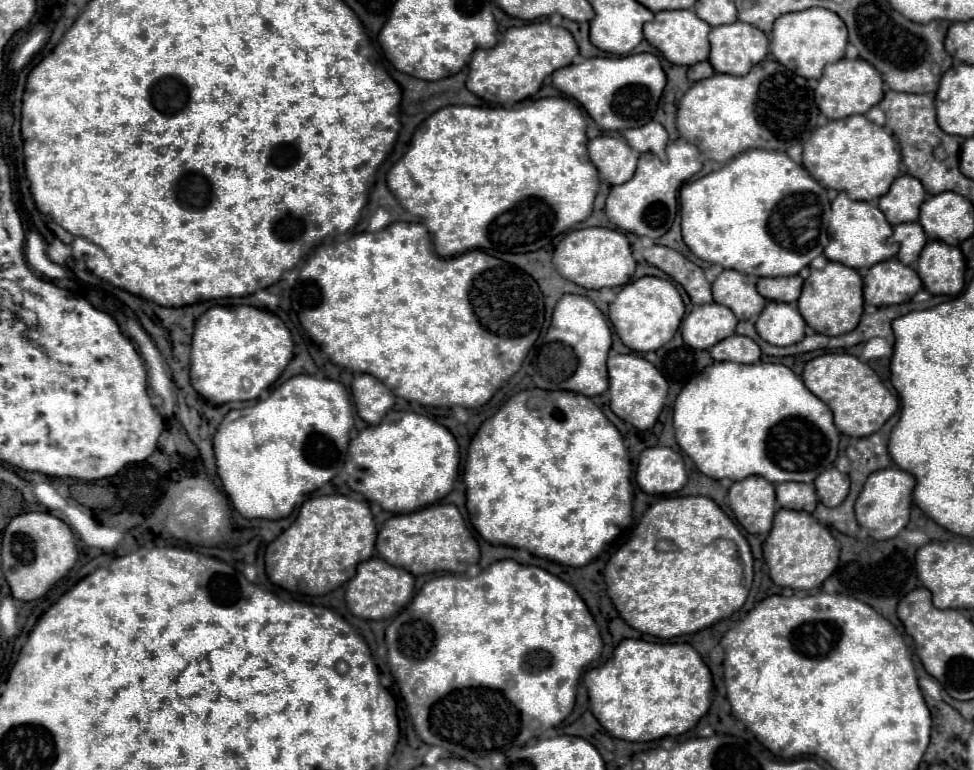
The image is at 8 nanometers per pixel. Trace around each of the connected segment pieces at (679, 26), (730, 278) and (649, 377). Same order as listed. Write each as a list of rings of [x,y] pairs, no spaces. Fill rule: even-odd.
[[[669,10],[669,12],[657,12],[653,22],[645,24],[643,34],[645,40],[657,48],[671,64],[679,64],[679,66],[691,66],[697,62],[707,60],[709,56],[709,34],[711,26],[705,24],[693,10]]]
[[[723,270],[713,282],[713,298],[727,306],[737,320],[753,320],[761,314],[767,300],[757,292],[751,276],[737,270]]]
[[[617,354],[609,356],[607,360],[609,368],[609,394],[611,394],[611,410],[625,422],[633,424],[637,430],[649,430],[667,396],[667,380],[661,376],[661,372],[647,362],[641,356],[635,354]]]

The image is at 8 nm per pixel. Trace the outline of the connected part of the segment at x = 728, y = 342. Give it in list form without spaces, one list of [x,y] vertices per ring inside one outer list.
[[[733,334],[717,342],[709,352],[715,362],[741,362],[741,364],[755,364],[759,362],[761,356],[759,346],[751,338],[739,334]]]

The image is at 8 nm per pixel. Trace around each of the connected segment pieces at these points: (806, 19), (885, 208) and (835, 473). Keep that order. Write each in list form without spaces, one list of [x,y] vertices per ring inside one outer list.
[[[809,8],[803,12],[783,14],[775,20],[771,32],[771,52],[777,62],[781,62],[791,72],[805,78],[819,78],[823,68],[845,56],[847,28],[843,20],[825,8]]]
[[[899,176],[889,192],[879,198],[879,208],[891,226],[915,222],[919,206],[925,202],[925,188],[913,176]]]
[[[837,468],[825,470],[815,480],[817,496],[825,506],[839,506],[849,492],[849,476]]]

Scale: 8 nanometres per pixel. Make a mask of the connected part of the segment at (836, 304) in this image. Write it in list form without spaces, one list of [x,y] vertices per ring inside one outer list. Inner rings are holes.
[[[827,262],[823,270],[811,270],[809,278],[803,284],[799,298],[799,312],[803,320],[819,334],[839,336],[851,332],[863,314],[863,282],[861,276],[839,262]]]

